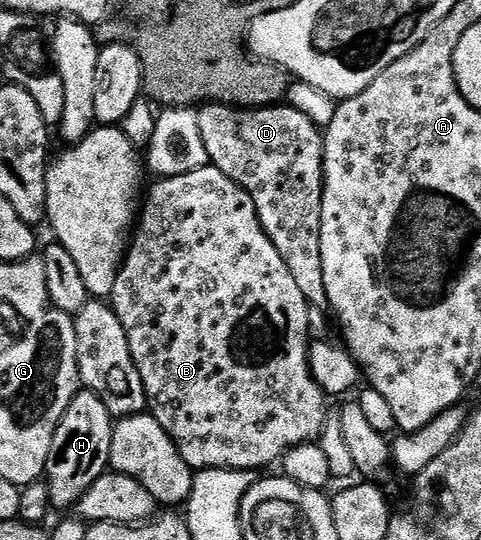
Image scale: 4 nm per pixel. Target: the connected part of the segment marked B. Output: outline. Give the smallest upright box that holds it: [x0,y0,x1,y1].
[110,163,326,471]

